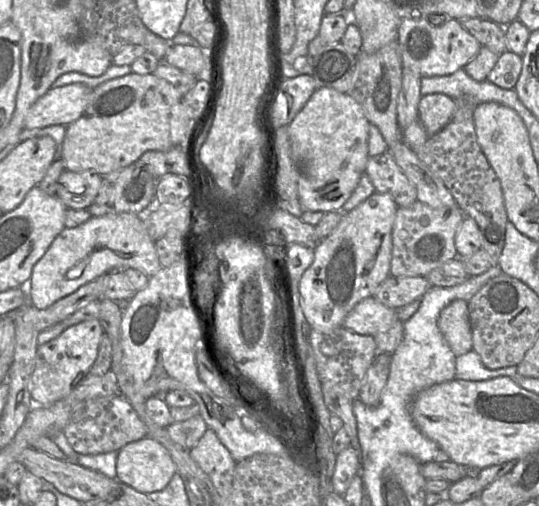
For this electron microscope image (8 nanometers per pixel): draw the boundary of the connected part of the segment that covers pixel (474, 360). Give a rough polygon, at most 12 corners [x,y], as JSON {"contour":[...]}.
{"contour":[[472,350],[456,356],[455,379],[518,377],[517,366],[490,370]]}

